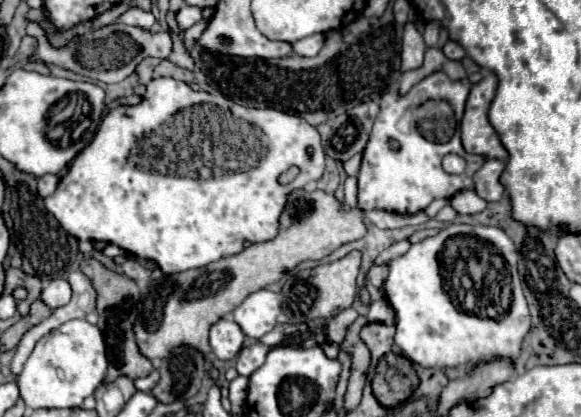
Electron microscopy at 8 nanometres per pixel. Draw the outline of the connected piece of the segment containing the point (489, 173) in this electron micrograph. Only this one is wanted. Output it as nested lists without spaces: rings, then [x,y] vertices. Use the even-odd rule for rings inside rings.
[[[486,160],[484,166],[478,170],[478,176],[474,176],[476,194],[482,196],[488,202],[496,202],[506,194],[506,188],[500,184],[500,174],[504,172],[506,162],[502,160]]]

